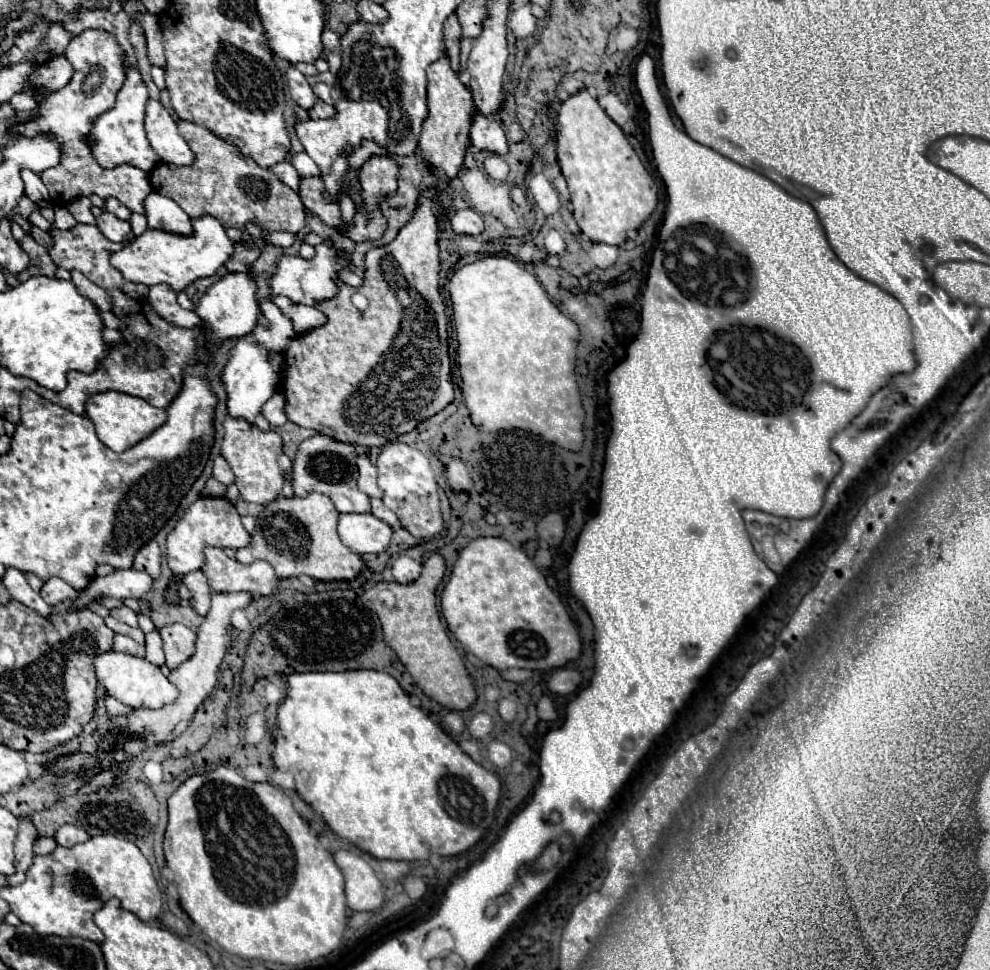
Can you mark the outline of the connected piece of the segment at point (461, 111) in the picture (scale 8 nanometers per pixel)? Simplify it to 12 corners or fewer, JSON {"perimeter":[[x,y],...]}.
{"perimeter":[[447,54],[427,68],[419,156],[455,178],[473,96]]}

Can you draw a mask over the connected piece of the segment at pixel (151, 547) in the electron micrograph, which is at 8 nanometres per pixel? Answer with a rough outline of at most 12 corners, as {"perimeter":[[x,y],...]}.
{"perimeter":[[155,540],[135,554],[135,570],[161,576],[161,550]]}

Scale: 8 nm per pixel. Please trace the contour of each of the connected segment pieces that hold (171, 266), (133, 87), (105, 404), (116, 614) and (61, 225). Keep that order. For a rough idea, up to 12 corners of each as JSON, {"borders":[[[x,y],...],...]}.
{"borders":[[[205,214],[193,236],[147,230],[111,266],[135,284],[183,292],[233,254]],[[127,68],[89,148],[99,166],[151,172],[161,158],[143,130],[147,86]],[[123,392],[93,394],[85,414],[99,440],[125,452],[167,420]],[[115,608],[111,616],[129,626],[137,626],[137,614],[129,608]],[[63,206],[55,208],[55,228],[71,230],[75,218]]]}

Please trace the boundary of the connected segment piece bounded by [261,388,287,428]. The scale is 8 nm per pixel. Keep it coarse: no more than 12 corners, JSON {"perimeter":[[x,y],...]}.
{"perimeter":[[279,388],[261,414],[273,428],[287,422],[285,394]]}

